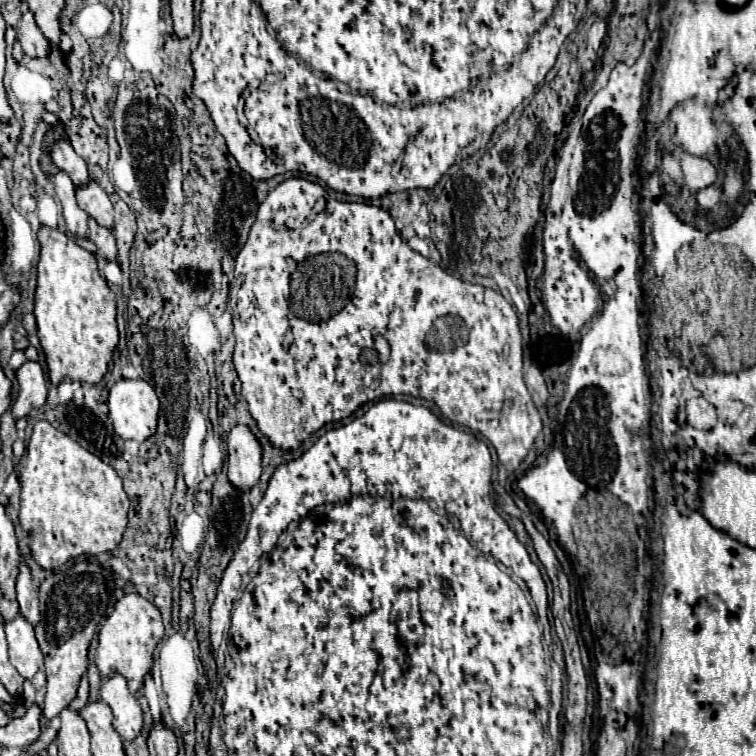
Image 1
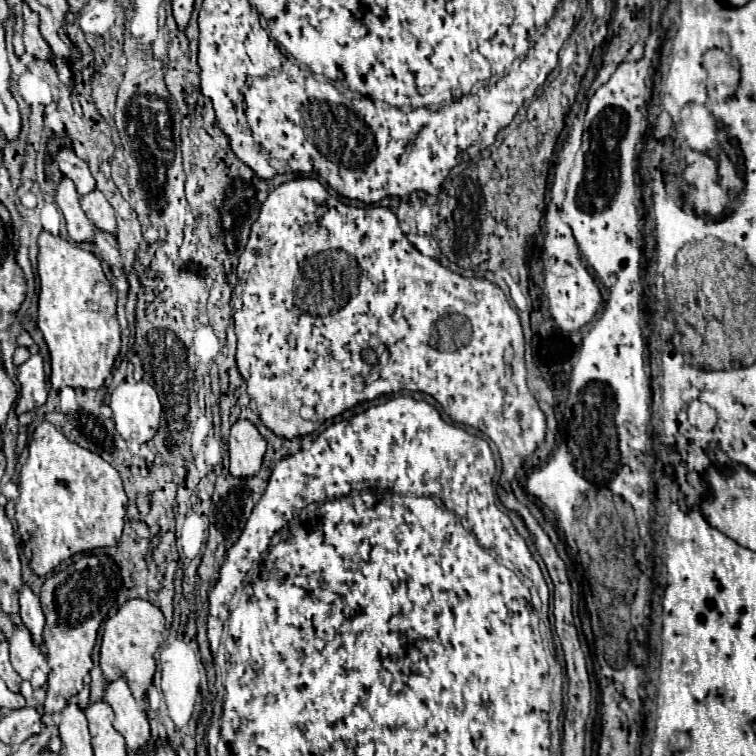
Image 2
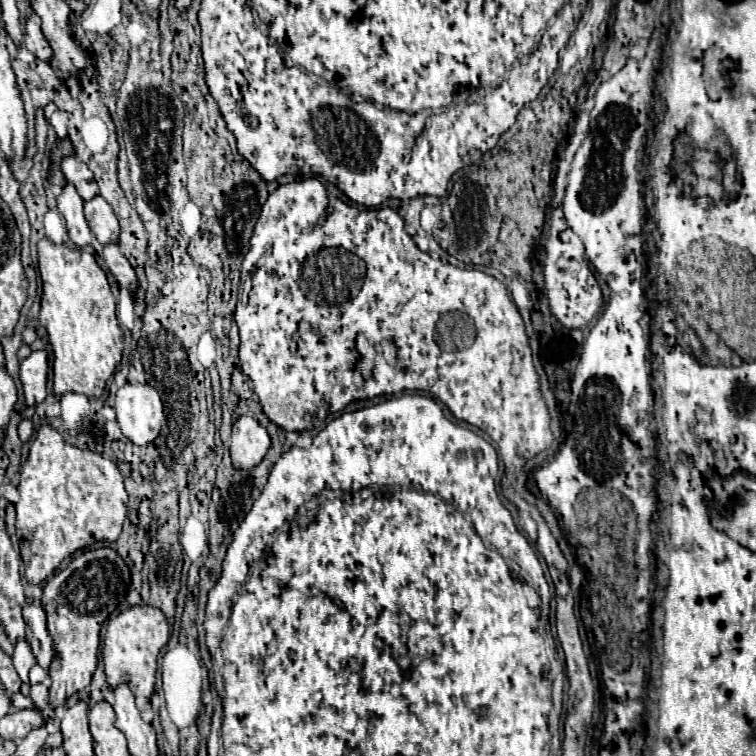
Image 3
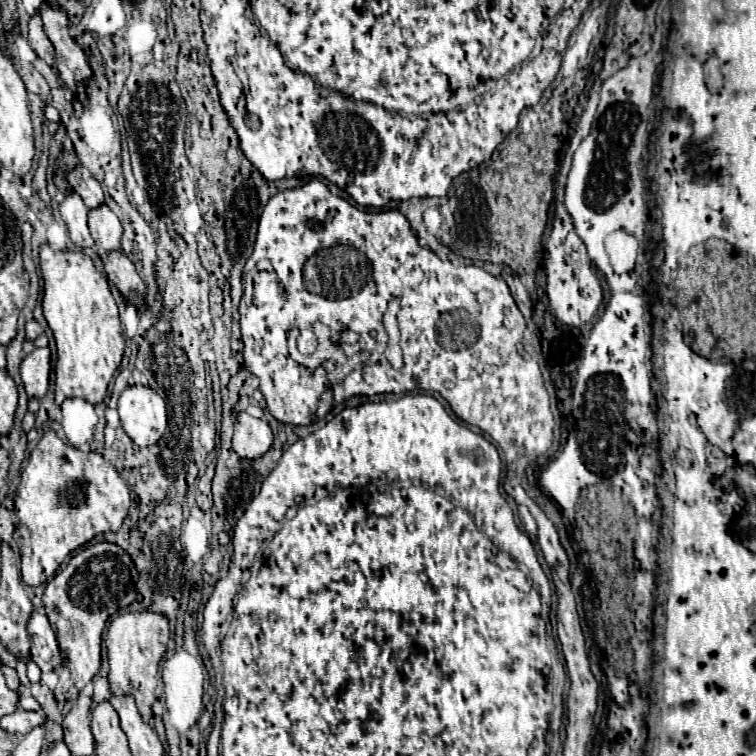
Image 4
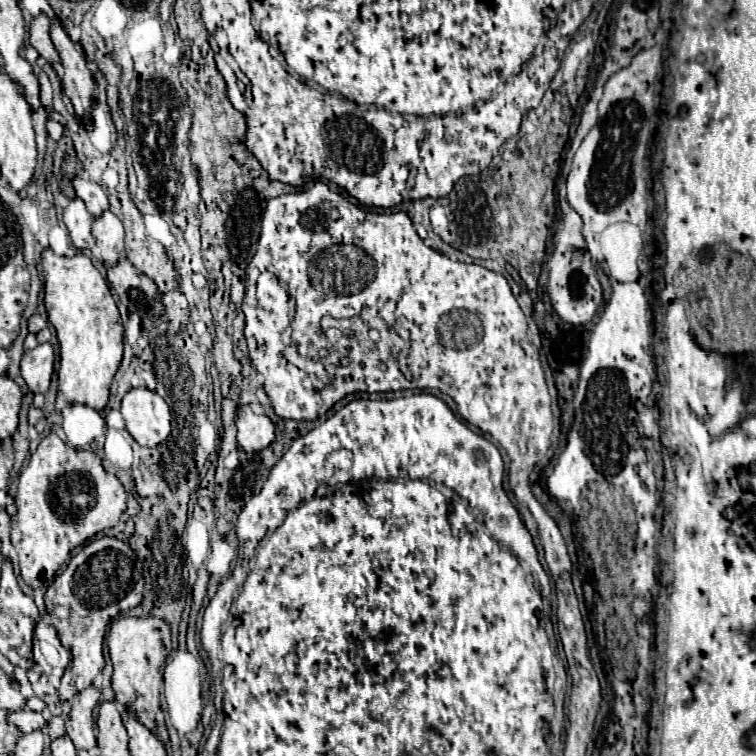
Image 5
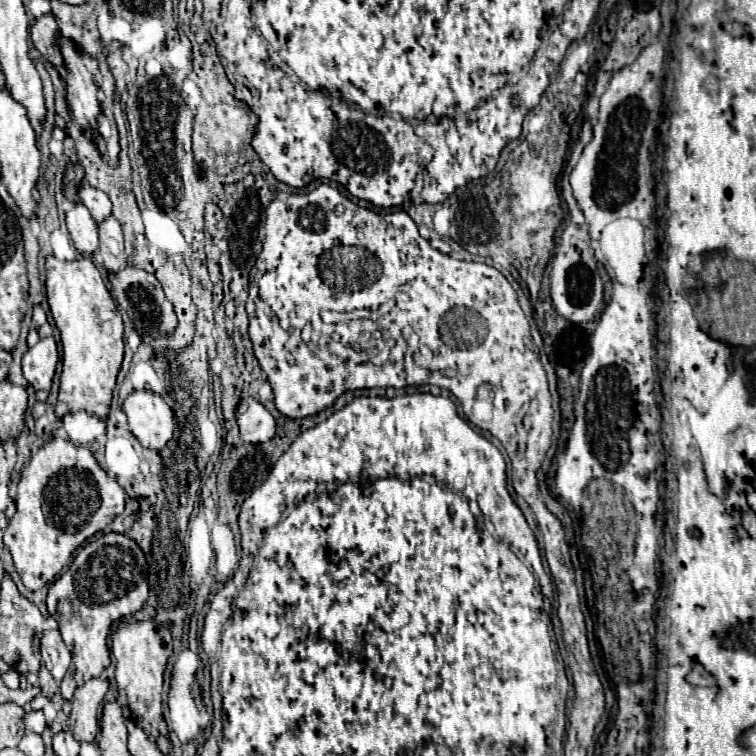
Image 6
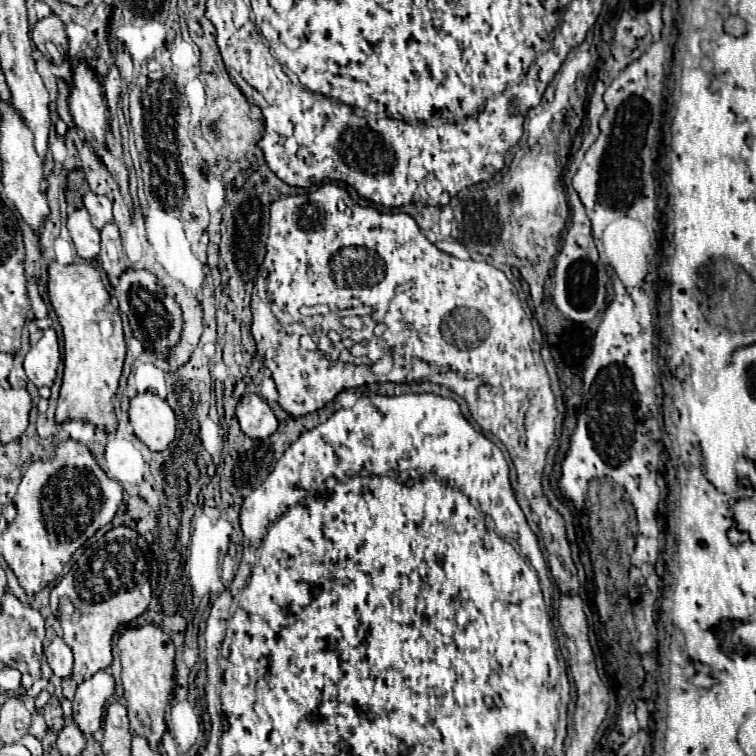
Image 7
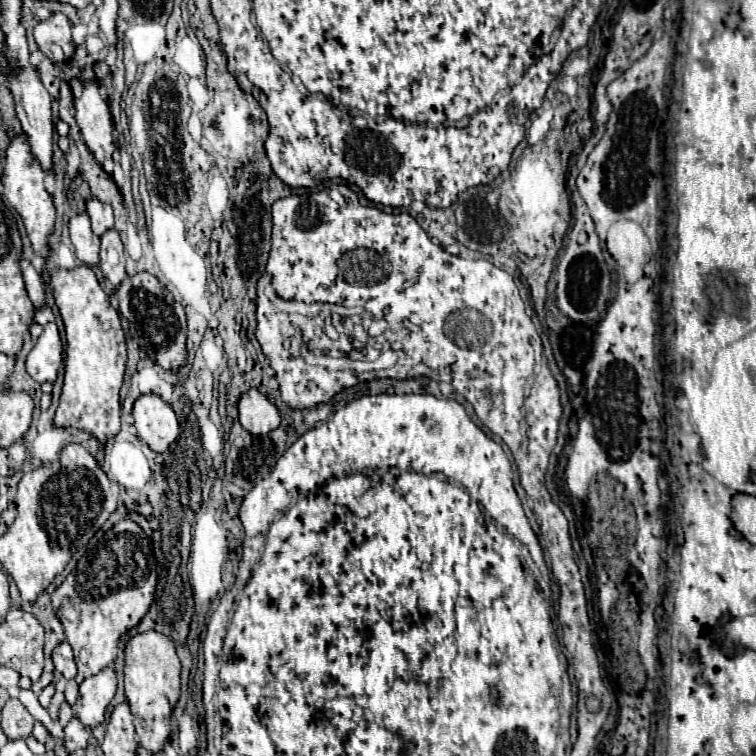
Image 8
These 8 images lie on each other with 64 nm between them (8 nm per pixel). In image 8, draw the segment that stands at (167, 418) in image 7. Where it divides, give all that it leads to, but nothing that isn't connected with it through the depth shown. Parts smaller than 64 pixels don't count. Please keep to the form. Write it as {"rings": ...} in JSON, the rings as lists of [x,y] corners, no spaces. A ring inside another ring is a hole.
{"rings":[[[156,394],[140,396],[134,402],[132,416],[140,440],[156,452],[166,452],[180,434],[180,424],[174,410]]]}

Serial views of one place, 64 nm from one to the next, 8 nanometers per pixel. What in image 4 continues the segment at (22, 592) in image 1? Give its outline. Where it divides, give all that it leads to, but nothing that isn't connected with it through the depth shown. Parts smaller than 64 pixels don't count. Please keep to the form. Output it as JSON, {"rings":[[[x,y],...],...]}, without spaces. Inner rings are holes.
{"rings":[[[40,610],[32,612],[32,618],[28,622],[28,634],[32,640],[32,660],[42,672],[54,672],[64,662],[64,656],[58,648],[56,634],[46,614],[42,614]]]}

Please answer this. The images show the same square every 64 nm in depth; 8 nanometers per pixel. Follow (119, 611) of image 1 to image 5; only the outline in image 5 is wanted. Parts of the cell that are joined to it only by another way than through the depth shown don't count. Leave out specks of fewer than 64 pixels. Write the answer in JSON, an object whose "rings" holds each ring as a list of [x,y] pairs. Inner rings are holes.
{"rings":[[[120,616],[112,622],[108,634],[110,658],[114,664],[112,688],[116,702],[124,704],[148,730],[156,730],[156,712],[160,710],[162,668],[166,656],[172,652],[170,626],[162,618],[130,618]]]}

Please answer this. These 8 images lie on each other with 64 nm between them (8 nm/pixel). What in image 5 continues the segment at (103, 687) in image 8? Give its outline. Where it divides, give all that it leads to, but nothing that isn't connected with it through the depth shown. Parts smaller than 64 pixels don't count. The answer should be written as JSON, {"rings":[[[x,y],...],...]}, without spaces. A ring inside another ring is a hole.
{"rings":[[[90,684],[76,694],[72,702],[72,712],[66,716],[66,734],[72,738],[78,750],[96,746],[94,736],[94,708],[100,702],[100,688]]]}

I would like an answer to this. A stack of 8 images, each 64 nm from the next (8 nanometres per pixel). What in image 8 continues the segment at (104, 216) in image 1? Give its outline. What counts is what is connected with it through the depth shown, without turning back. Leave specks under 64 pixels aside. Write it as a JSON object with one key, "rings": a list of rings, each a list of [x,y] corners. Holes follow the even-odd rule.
{"rings":[[[108,230],[102,236],[102,246],[100,246],[100,270],[104,278],[116,288],[124,278],[124,246],[120,242],[120,236],[116,230]]]}

